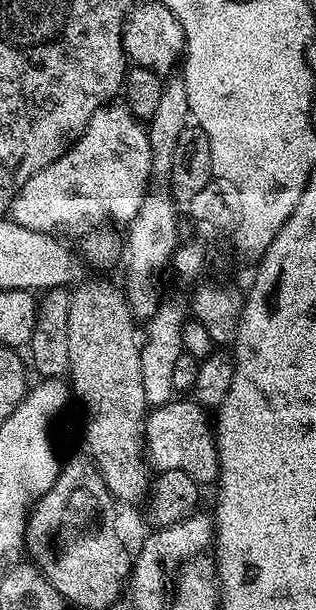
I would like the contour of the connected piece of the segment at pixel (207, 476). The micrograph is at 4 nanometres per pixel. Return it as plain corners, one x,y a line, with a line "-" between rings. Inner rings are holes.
173,398
161,407
154,407
145,417
145,454
148,463
157,472
167,470
183,470
198,484
198,486
212,485
217,479
217,438
214,425
207,417
206,409
202,408
192,398

